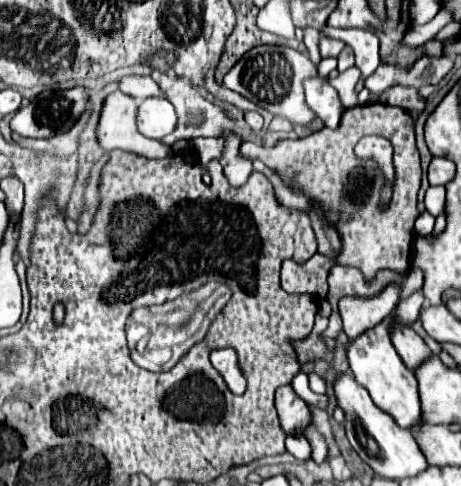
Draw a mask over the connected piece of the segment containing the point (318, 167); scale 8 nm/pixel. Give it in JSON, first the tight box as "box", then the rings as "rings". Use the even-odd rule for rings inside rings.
{"box":[246,104,420,284],"rings":[[[366,104],[362,108],[348,108],[338,130],[322,128],[306,138],[300,140],[284,140],[278,142],[272,148],[258,146],[254,142],[248,142],[246,156],[260,158],[292,186],[302,190],[304,194],[316,198],[322,208],[326,210],[326,216],[330,218],[332,226],[342,236],[342,252],[338,254],[338,264],[354,266],[364,274],[364,280],[370,284],[374,282],[376,274],[380,270],[394,270],[402,276],[410,270],[410,250],[414,240],[414,222],[420,216],[416,206],[416,196],[420,188],[420,156],[414,140],[414,128],[412,128],[412,116],[398,108],[388,104]],[[376,134],[384,136],[394,146],[394,168],[396,168],[396,188],[394,198],[388,206],[388,210],[380,212],[376,208],[382,178],[372,162],[358,162],[354,156],[354,146],[362,136]]]}

